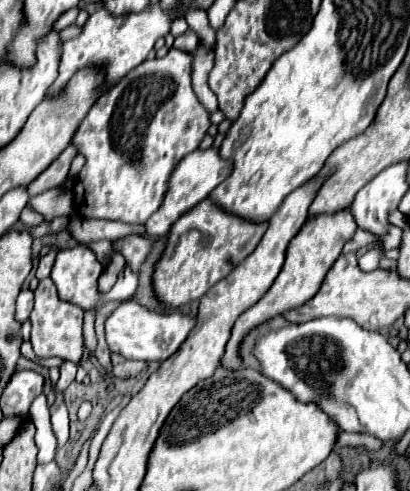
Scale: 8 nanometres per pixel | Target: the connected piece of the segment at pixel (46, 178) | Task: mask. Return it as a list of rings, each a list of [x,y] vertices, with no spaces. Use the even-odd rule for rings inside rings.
[[[69,145],[35,181],[31,181],[27,185],[29,197],[35,197],[35,195],[39,195],[43,191],[59,187],[67,179],[67,173],[69,173],[69,167],[71,167],[71,161],[73,161],[75,155],[77,155],[77,149],[73,145]]]

